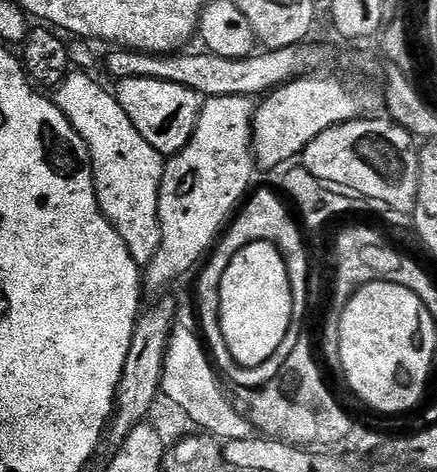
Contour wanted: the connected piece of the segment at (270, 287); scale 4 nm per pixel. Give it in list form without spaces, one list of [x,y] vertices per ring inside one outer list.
[[[255,242],[230,260],[220,285],[220,319],[226,348],[239,366],[272,362],[280,354],[282,340],[288,338],[292,309],[297,299],[292,292],[286,260],[273,242]]]

